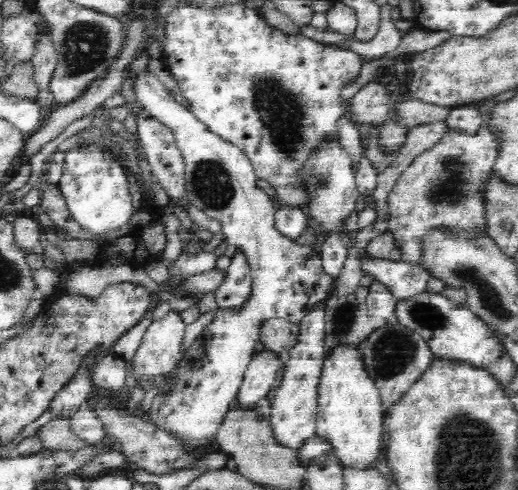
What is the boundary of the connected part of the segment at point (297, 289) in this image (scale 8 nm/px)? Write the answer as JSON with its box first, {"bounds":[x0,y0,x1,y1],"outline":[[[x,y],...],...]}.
{"bounds":[132,72,334,454],"outline":[[[140,72],[132,82],[132,92],[137,103],[146,109],[156,120],[172,131],[177,147],[180,149],[185,164],[185,194],[187,200],[201,210],[210,220],[222,223],[222,232],[228,239],[228,244],[236,246],[237,252],[244,255],[248,263],[252,279],[252,297],[248,305],[238,311],[214,312],[214,320],[203,328],[200,337],[184,352],[183,362],[176,364],[172,376],[166,378],[163,387],[152,400],[145,417],[160,431],[168,433],[189,454],[206,454],[208,446],[214,441],[222,426],[224,416],[234,403],[236,393],[243,381],[244,372],[250,365],[255,354],[254,347],[259,341],[259,335],[266,320],[283,319],[294,324],[299,324],[309,309],[316,302],[322,302],[328,294],[329,286],[334,282],[334,277],[326,274],[322,268],[321,252],[314,250],[312,245],[298,246],[288,237],[282,236],[275,227],[275,210],[273,199],[262,192],[256,182],[255,168],[235,144],[222,139],[215,132],[198,120],[198,117],[183,108],[168,93],[168,89],[158,80],[154,72]]]}

